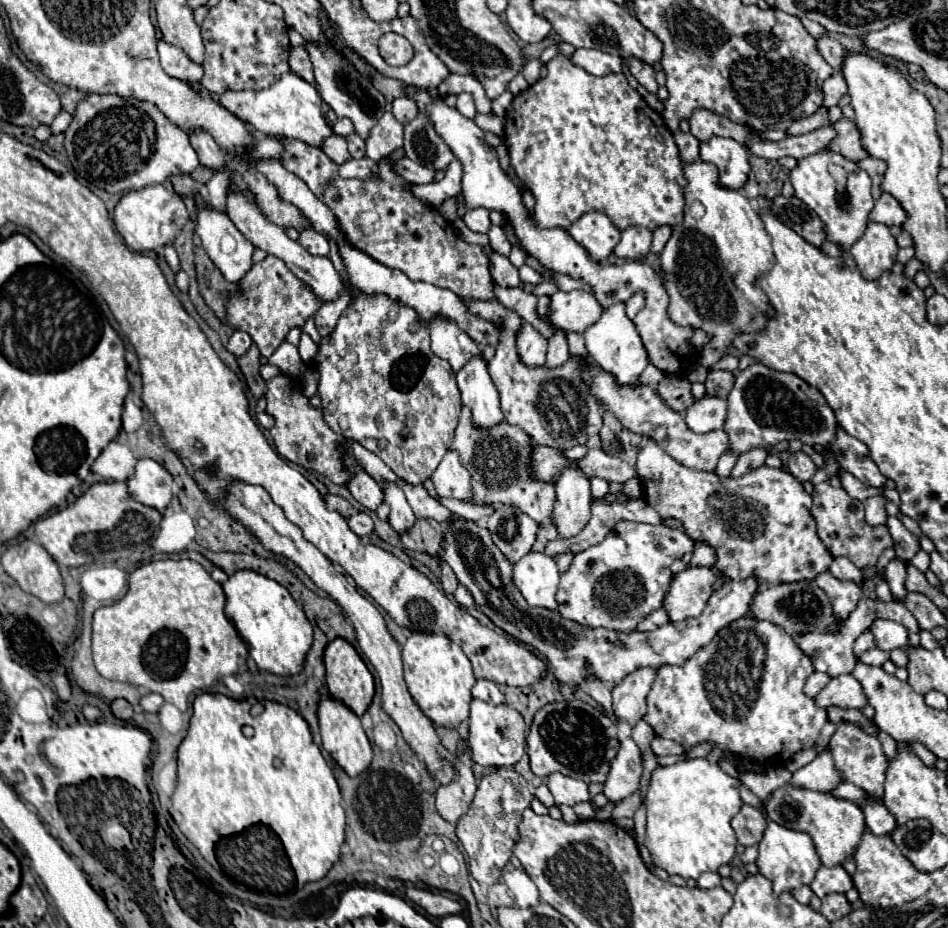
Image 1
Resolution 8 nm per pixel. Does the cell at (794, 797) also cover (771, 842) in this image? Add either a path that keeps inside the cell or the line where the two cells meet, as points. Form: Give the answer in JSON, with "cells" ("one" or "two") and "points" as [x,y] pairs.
{"cells":"two","points":[[767,818],[775,821],[778,825],[782,825],[782,827],[786,827],[786,829],[802,831],[802,833],[810,835],[818,857],[823,864]]}

